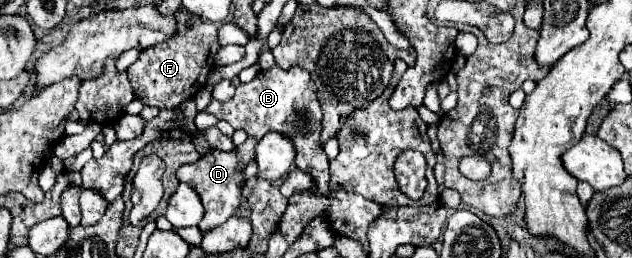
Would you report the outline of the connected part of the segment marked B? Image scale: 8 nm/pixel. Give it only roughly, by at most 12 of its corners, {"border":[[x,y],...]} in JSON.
{"border":[[304,68],[262,70],[204,112],[262,140],[292,136],[296,166],[330,194],[322,108]]}

